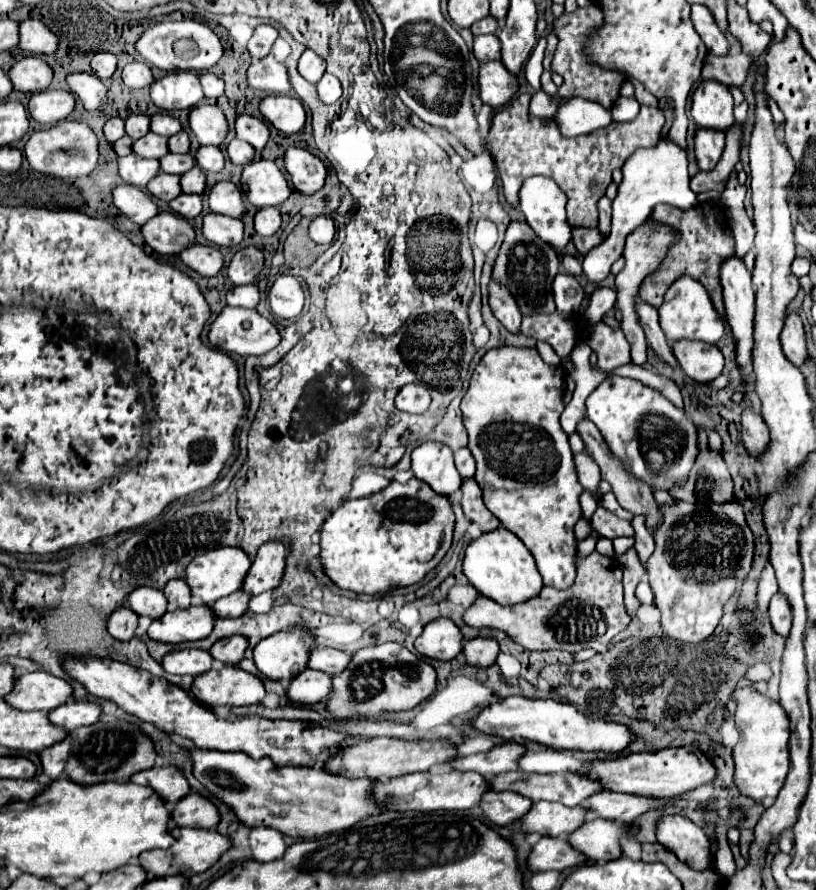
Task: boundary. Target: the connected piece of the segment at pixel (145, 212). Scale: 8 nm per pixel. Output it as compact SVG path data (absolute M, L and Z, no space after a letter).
M120 185L112 191L112 205L126 217L130 217L134 223L142 225L148 219L152 219L158 213L156 203L152 201L152 197L142 191L136 189L132 185Z

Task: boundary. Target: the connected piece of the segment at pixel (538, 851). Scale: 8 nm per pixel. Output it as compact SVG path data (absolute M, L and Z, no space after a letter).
M542 837L534 847L528 857L528 869L532 873L536 871L562 871L570 867L584 865L588 859L580 855L580 851L572 851L568 847L566 839L550 839Z

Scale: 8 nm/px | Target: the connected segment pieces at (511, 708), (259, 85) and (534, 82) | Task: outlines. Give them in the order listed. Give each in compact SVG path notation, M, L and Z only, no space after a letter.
M512 695L500 699L498 703L490 703L484 707L472 721L472 727L494 737L502 737L506 741L528 739L542 743L552 749L574 749L574 751L606 751L620 753L634 741L634 735L626 725L614 721L598 721L582 715L570 703L558 703L554 699L526 699L520 695Z
M274 55L258 59L248 69L248 85L264 93L290 93L288 73L284 63L276 61Z
M540 39L532 57L528 59L524 71L528 83L534 87L534 91L540 91L540 75L542 75L542 59L544 59L544 49L546 49L546 39Z

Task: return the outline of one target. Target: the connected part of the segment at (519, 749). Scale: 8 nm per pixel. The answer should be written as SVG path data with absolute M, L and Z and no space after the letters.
M504 743L500 747L494 747L486 753L476 753L476 755L468 755L468 757L458 757L452 759L448 765L454 771L474 771L484 775L486 779L492 779L492 775L504 773L504 771L512 771L518 769L518 759L520 755L524 755L524 747L518 743Z

